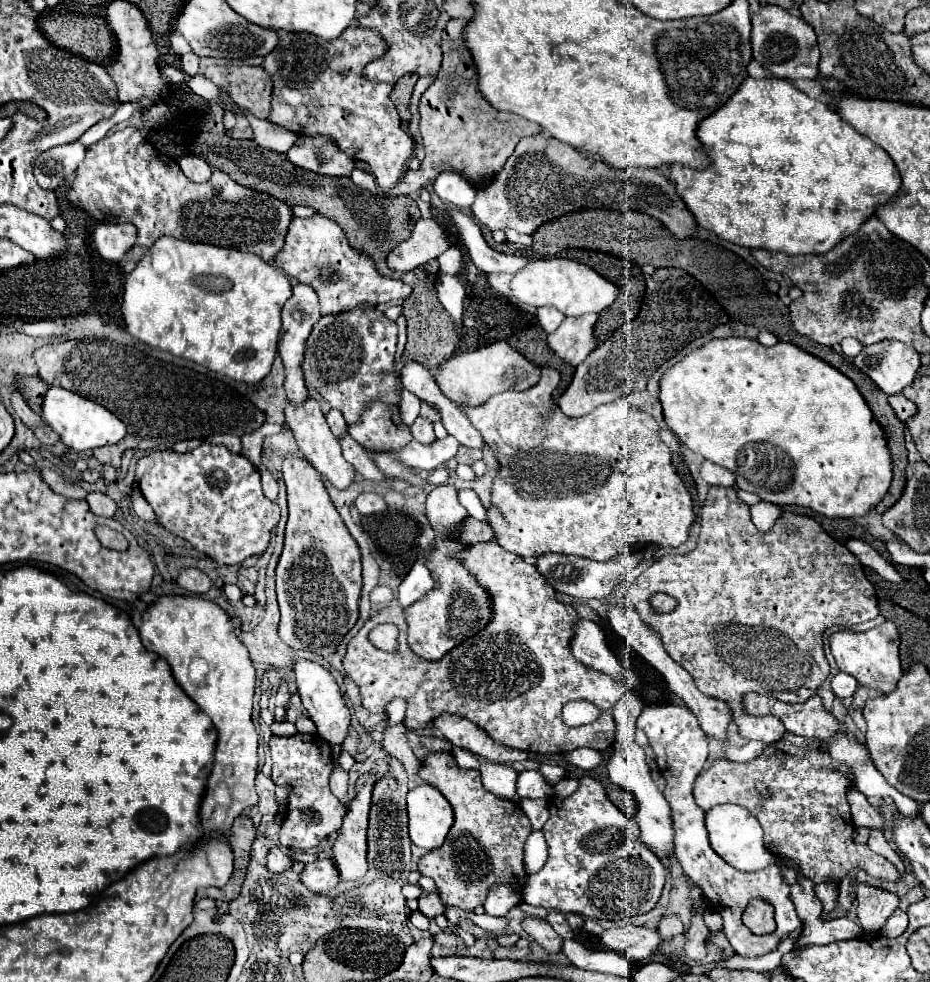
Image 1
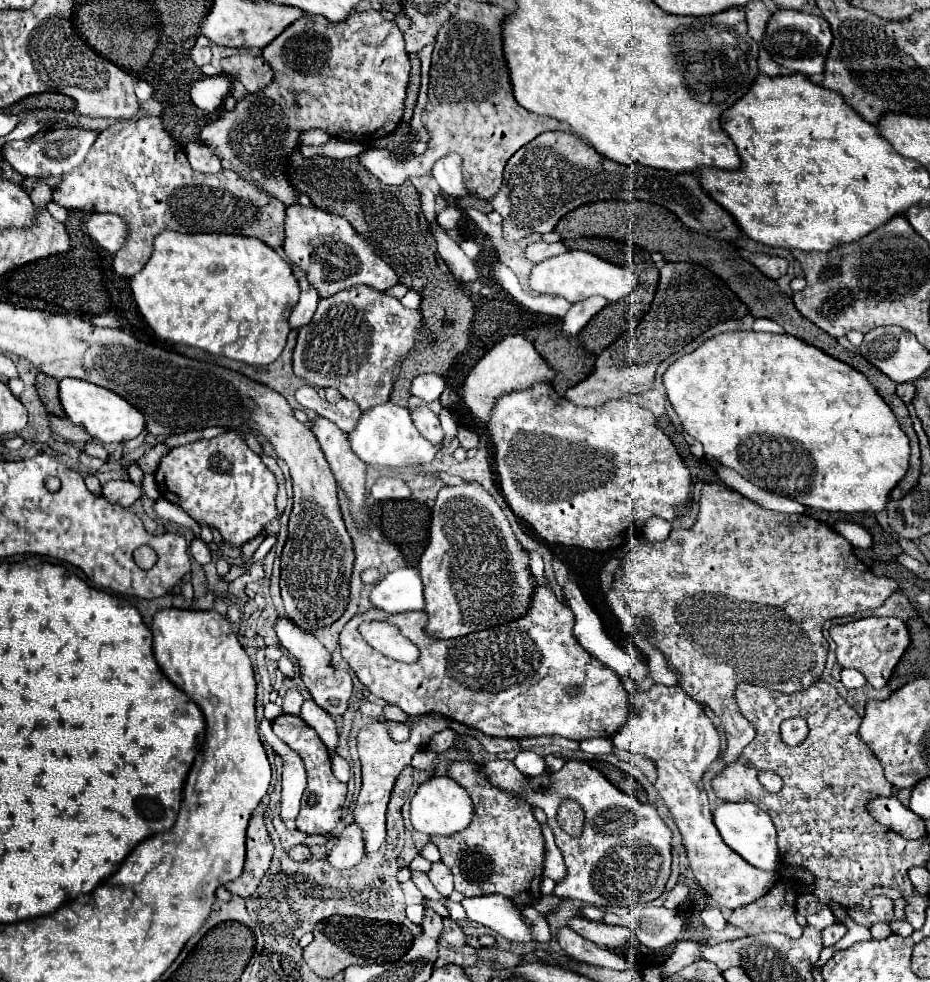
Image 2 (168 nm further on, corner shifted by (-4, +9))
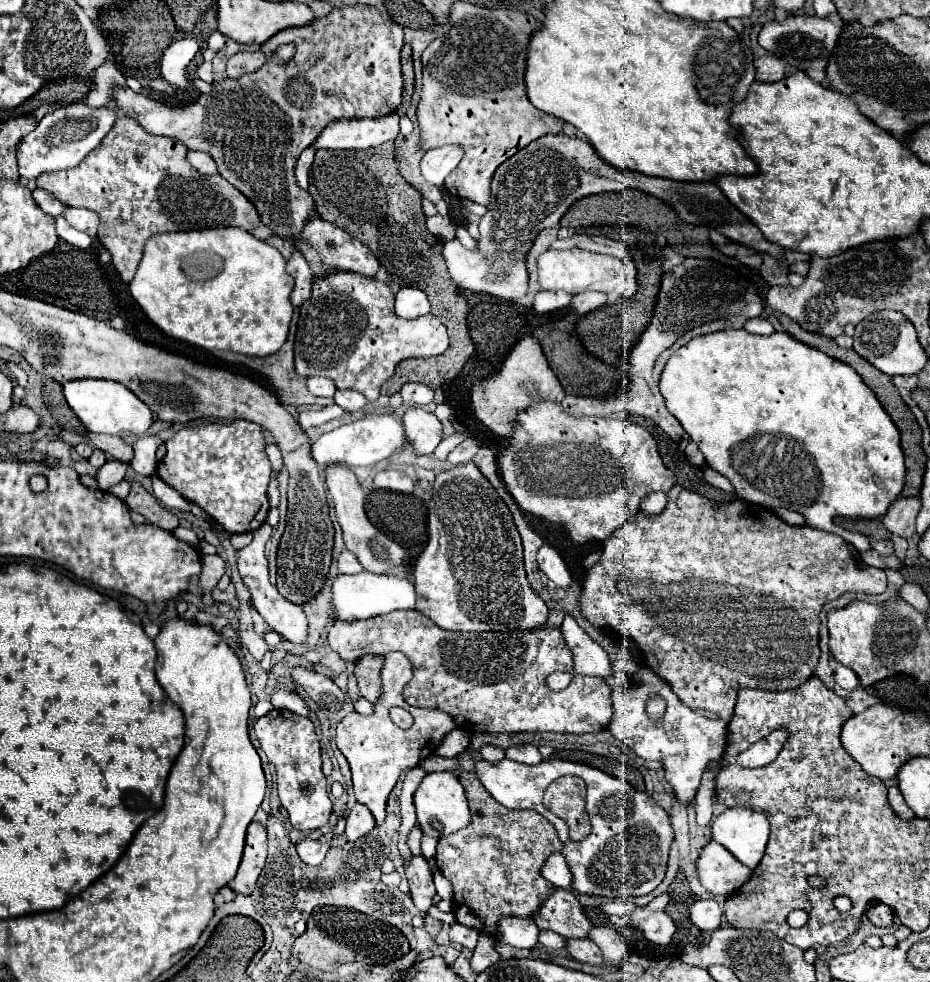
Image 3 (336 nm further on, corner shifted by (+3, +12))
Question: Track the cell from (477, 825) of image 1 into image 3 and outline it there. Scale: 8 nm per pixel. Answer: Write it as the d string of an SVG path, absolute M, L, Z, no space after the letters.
M463 771L459 781L469 799L471 823L465 829L439 839L435 861L439 871L455 885L455 919L481 933L495 935L495 923L499 917L529 917L539 909L543 897L551 893L553 885L541 877L541 867L553 851L561 849L561 841L557 839L553 825L539 813L499 805L485 791L475 773Z

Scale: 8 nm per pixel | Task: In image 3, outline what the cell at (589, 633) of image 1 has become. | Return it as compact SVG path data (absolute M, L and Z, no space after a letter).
M543 545L537 553L537 563L539 569L559 587L559 589L569 589L571 587L571 575L561 559L561 555L551 547L551 545Z

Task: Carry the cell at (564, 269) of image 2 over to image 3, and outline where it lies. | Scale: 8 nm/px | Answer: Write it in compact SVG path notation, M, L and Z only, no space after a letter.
M567 249L567 251L545 251L537 259L539 283L541 289L549 291L567 291L571 295L583 291L601 291L609 297L623 297L627 293L627 265L613 255L583 251L583 249Z

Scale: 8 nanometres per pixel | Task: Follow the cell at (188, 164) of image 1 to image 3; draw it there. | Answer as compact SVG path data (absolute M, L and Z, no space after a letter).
M189 151L187 153L187 159L189 163L203 175L215 175L217 173L217 165L215 161L211 159L211 155L203 153L203 151Z

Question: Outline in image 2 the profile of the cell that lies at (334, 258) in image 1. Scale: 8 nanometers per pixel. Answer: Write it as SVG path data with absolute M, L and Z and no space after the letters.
M290 206L284 218L286 240L282 244L286 256L306 272L310 284L318 290L320 298L332 296L338 290L366 284L374 290L388 290L398 284L398 274L362 240L350 222L342 216L332 216L316 206Z

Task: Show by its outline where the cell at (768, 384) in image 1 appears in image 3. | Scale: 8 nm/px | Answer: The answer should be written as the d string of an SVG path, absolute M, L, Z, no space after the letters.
M723 329L717 333L693 337L687 345L677 349L669 357L659 379L659 391L665 397L667 409L673 413L673 417L677 417L677 421L681 423L685 433L691 437L691 441L697 443L707 463L715 471L725 475L735 487L737 495L749 503L757 503L769 509L779 509L779 507L793 509L807 517L807 525L817 529L829 529L831 519L837 515L839 517L867 517L867 519L883 517L887 507L897 499L897 495L903 489L905 461L903 461L903 451L899 445L899 431L889 419L889 415L883 411L875 393L863 383L863 379L847 363L833 359L821 353L819 349L793 339L789 333L777 331L771 335L753 335L753 333L747 333L745 329Z

